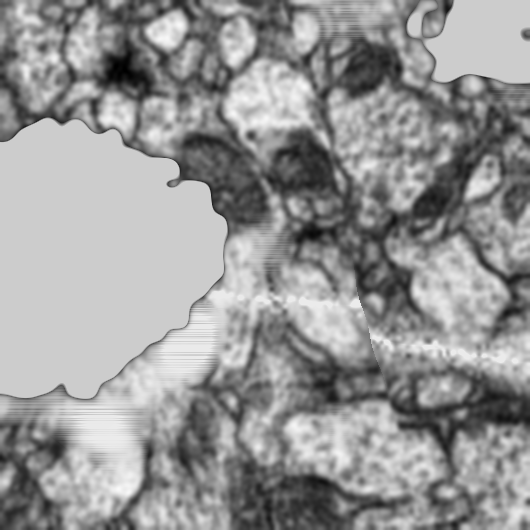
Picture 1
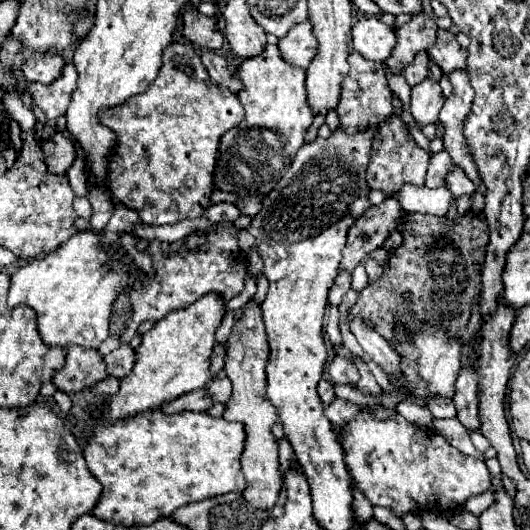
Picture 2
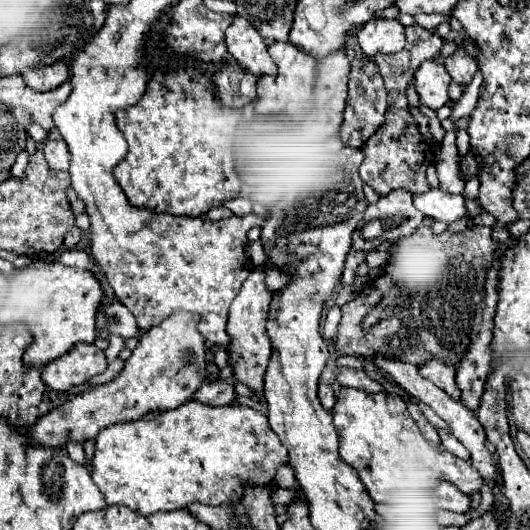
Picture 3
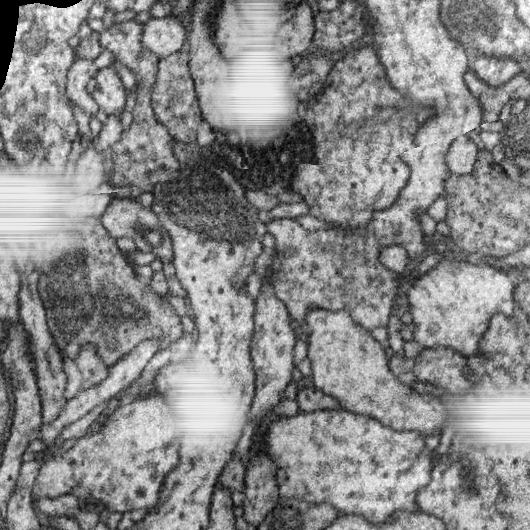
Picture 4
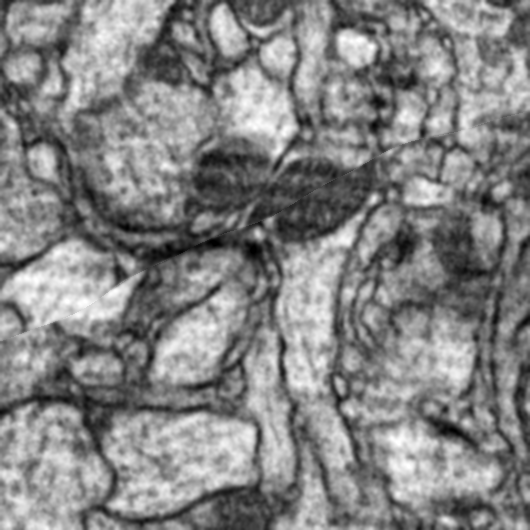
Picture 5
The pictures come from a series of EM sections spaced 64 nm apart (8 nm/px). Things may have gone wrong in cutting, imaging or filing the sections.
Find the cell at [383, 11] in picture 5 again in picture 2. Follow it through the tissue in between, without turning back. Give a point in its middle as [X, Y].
[396, 2]

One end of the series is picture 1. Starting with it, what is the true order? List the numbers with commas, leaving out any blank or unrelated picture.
1, 5, 2, 4, 3

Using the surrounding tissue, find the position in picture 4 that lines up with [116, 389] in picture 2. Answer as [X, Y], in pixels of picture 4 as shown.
[403, 392]

